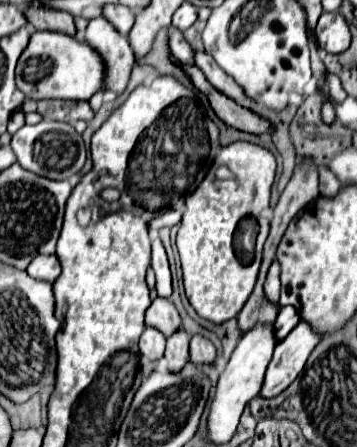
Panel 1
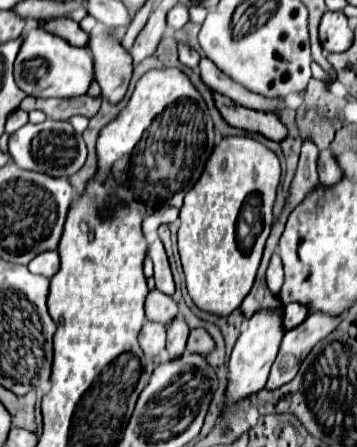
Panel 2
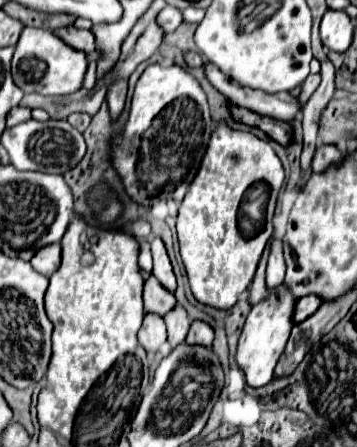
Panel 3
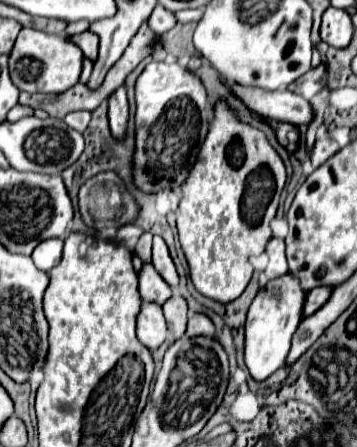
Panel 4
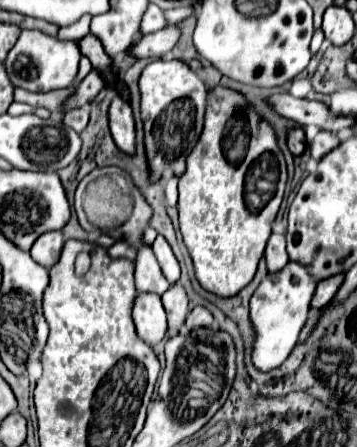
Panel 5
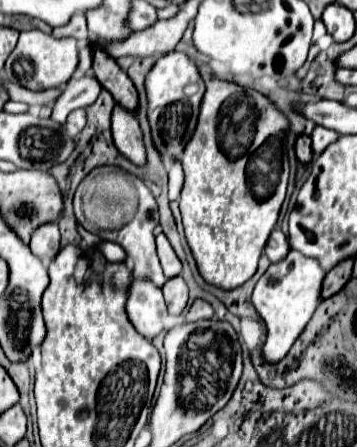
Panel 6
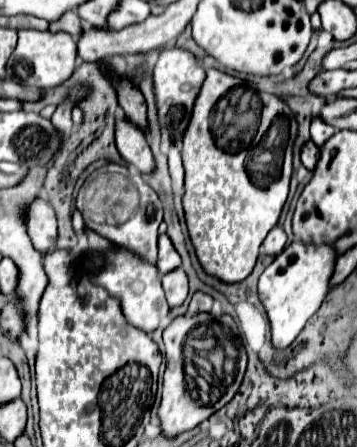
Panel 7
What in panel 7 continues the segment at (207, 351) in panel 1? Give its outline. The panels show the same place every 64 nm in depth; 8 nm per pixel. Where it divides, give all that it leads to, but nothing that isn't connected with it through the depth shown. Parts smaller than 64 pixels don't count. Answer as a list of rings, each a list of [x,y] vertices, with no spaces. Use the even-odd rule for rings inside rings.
[[[196,292],[188,306],[188,316],[194,316],[196,312],[210,312],[212,310],[212,298],[208,294]]]

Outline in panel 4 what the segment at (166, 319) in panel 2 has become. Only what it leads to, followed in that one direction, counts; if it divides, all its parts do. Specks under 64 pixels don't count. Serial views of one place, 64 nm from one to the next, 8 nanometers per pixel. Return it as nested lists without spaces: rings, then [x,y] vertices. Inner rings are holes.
[[[144,264],[142,272],[138,274],[140,280],[140,296],[144,302],[156,302],[156,304],[164,304],[166,300],[172,298],[172,288],[160,278],[160,274],[154,270],[152,264]]]

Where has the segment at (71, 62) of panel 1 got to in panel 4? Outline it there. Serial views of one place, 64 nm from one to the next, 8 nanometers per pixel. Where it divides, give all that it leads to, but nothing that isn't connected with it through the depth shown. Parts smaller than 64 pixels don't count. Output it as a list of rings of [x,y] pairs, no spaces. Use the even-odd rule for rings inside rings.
[[[22,28],[10,52],[10,78],[24,92],[60,94],[78,82],[82,72],[82,60],[84,54],[74,42],[64,40],[62,36],[40,32],[36,28]]]

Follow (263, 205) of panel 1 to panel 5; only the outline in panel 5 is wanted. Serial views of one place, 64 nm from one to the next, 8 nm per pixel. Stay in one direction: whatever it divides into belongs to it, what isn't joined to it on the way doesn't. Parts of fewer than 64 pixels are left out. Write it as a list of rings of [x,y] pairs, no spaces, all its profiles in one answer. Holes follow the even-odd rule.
[[[214,88],[214,104],[208,104],[206,110],[206,122],[204,122],[204,132],[198,140],[198,144],[194,146],[194,150],[190,152],[190,156],[186,158],[186,174],[180,178],[180,200],[178,200],[178,220],[180,220],[180,232],[182,232],[182,240],[190,252],[192,264],[194,264],[194,274],[196,280],[200,282],[200,286],[216,296],[222,298],[230,298],[236,296],[256,274],[256,266],[258,260],[264,254],[268,236],[270,236],[270,224],[274,222],[282,196],[284,196],[284,186],[286,186],[286,164],[282,156],[276,156],[268,144],[274,144],[274,130],[258,118],[258,114],[252,114],[246,104],[244,98],[228,88]],[[270,152],[276,162],[278,162],[278,180],[276,180],[276,190],[274,196],[270,198],[270,202],[258,212],[252,214],[246,208],[244,202],[244,178],[248,168],[262,156]]]

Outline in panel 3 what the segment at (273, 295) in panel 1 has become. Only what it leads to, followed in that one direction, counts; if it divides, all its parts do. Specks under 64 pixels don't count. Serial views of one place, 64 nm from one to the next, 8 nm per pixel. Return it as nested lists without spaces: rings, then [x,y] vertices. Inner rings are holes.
[[[276,238],[272,242],[270,260],[268,260],[268,268],[266,268],[268,288],[278,288],[284,282],[284,272],[286,272],[286,264],[284,264],[284,256],[282,256],[282,242]]]

